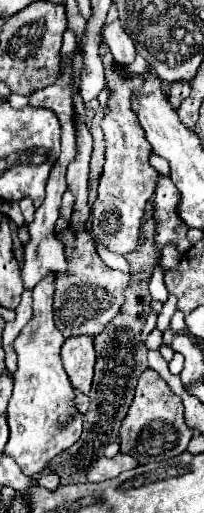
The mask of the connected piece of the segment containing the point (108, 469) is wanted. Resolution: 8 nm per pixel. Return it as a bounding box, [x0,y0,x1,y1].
[88,454,138,482]

